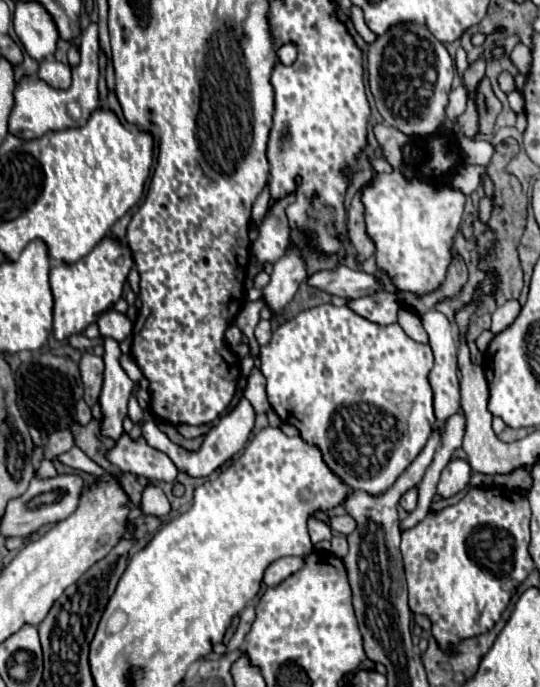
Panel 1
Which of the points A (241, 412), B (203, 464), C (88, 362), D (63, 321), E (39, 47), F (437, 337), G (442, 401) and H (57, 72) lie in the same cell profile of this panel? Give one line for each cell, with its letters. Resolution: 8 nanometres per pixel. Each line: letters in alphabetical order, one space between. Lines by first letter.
A B
C
D
E
F G
H

